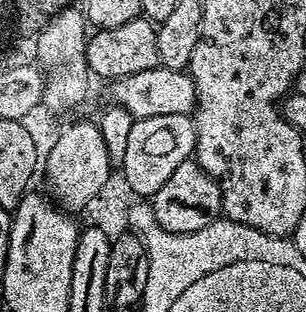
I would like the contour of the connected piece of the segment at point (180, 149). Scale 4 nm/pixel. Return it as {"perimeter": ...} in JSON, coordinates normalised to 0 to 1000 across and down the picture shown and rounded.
{"perimeter":[[[565,369],[562,375],[471,375],[441,381],[408,471],[402,529],[392,558],[441,612],[441,628],[497,631],[562,567],[562,551],[605,510],[624,506],[641,465],[641,413],[621,369]]]}

